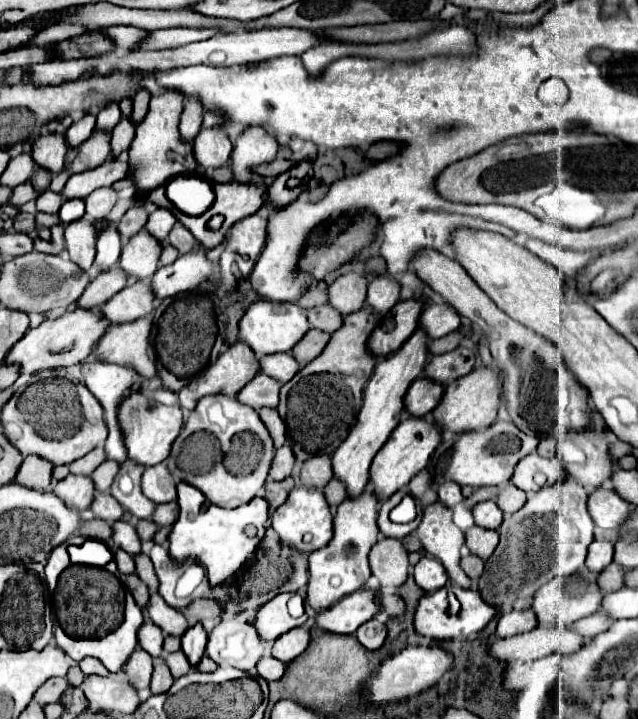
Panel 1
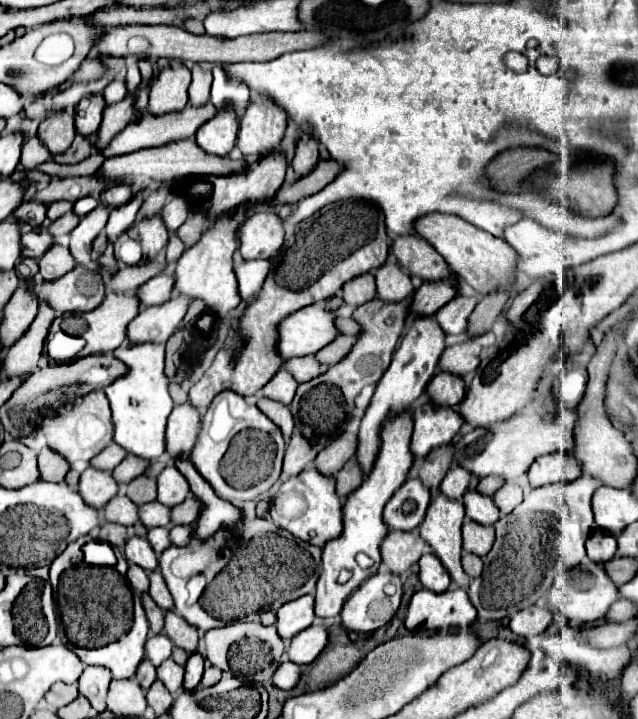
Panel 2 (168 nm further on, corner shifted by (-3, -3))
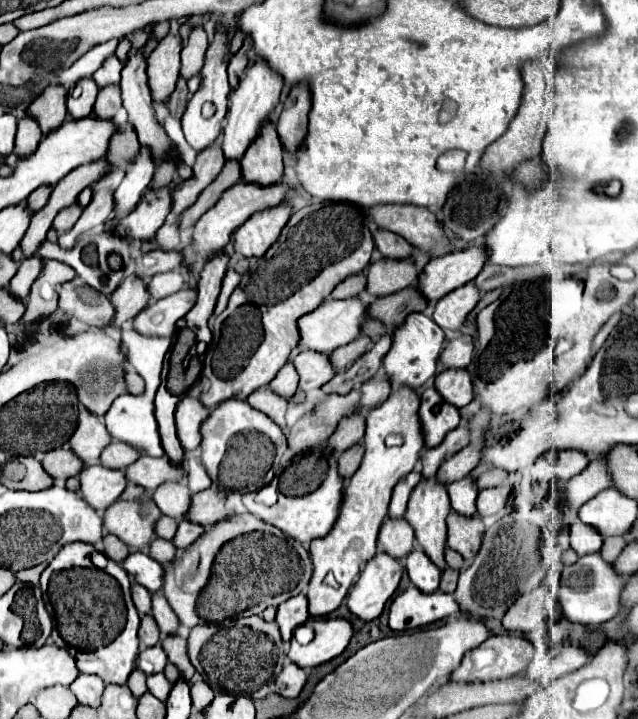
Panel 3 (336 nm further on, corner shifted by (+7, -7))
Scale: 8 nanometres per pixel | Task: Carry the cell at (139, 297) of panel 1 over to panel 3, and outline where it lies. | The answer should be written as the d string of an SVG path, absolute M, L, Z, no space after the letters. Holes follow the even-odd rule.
M168 271L168 273L160 273L160 275L154 275L148 283L148 293L154 301L158 299L164 299L176 291L180 291L184 285L184 277L180 271Z

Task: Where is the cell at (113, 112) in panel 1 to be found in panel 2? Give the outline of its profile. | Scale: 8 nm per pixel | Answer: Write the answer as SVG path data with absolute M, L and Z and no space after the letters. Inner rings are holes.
M114 79L114 81L104 89L104 99L106 99L108 105L110 105L110 103L118 103L118 101L122 101L122 99L126 97L126 93L128 93L126 81L124 81L124 79Z

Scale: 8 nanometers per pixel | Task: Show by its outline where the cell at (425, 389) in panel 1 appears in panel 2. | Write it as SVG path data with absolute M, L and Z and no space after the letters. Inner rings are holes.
M438 373L428 383L428 393L434 399L434 403L448 405L448 407L456 407L464 399L464 395L466 395L466 383L458 375Z

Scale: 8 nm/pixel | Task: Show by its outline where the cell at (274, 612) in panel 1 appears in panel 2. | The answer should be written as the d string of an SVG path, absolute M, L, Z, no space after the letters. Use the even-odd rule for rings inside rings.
M306 595L302 599L284 603L278 609L278 633L282 635L284 641L290 641L296 633L300 633L302 629L310 627L314 621L314 597Z

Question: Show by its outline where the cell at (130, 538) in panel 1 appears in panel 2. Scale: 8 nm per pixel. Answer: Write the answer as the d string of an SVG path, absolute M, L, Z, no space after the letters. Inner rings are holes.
M132 537L126 543L126 559L128 563L134 563L146 571L154 571L158 567L158 557L150 543L142 537Z

